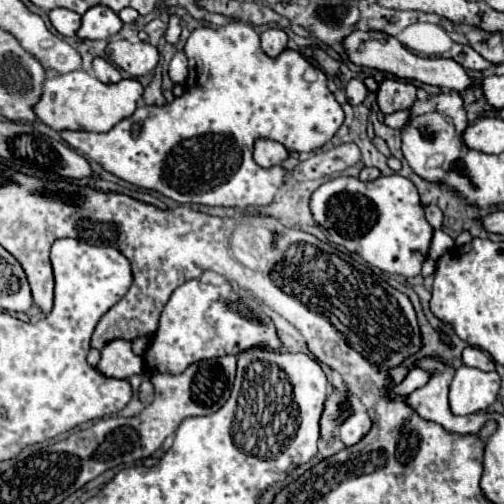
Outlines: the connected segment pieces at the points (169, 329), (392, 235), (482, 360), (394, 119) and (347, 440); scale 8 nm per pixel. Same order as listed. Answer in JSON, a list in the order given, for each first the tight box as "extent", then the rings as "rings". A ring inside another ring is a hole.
[{"extent":[144,279,284,375],"rings":[[[198,279],[180,285],[162,309],[156,333],[144,351],[144,363],[150,371],[180,375],[188,365],[196,361],[240,355],[248,349],[272,349],[274,353],[284,353],[284,345],[276,333],[274,321],[262,311],[254,297],[238,293],[232,285],[224,283],[214,287]]]},{"extent":[310,175,434,275],"rings":[[[390,175],[362,183],[356,177],[338,177],[312,193],[310,209],[330,243],[342,243],[352,253],[358,251],[364,261],[386,273],[420,275],[434,229],[424,217],[418,191],[410,179]]]},{"extent":[462,347,496,371],"rings":[[[466,347],[462,353],[462,363],[470,365],[470,367],[478,367],[482,371],[494,371],[496,369],[494,361],[484,351],[480,351],[478,347]]]},{"extent":[384,109,410,129],"rings":[[[406,109],[396,111],[396,113],[388,115],[388,117],[384,117],[384,123],[386,123],[388,127],[394,127],[394,129],[404,127],[408,121],[410,121],[410,111],[406,111]]]},{"extent":[340,411,372,447],"rings":[[[354,411],[342,425],[340,425],[340,439],[346,447],[358,443],[372,427],[372,421],[366,411]]]}]

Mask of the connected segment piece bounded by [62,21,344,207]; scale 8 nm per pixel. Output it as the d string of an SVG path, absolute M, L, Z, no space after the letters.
M232 21L218 29L194 29L184 45L188 57L188 79L184 95L170 105L140 105L132 117L116 123L108 133L62 131L62 139L100 163L112 175L156 191L182 205L222 205L248 207L248 165L254 153L256 139L272 139L282 143L288 151L320 149L344 123L344 111L328 89L328 77L316 69L316 79L308 81L306 71L312 67L298 51L286 49L278 57L268 57L260 49L258 33L240 21Z

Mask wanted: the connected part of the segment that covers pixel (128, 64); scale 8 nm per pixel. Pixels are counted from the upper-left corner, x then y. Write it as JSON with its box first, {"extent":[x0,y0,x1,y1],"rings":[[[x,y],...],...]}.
{"extent":[106,39,158,77],"rings":[[[112,39],[106,45],[106,55],[128,75],[140,77],[158,65],[158,51],[150,43],[130,43],[126,39]]]}

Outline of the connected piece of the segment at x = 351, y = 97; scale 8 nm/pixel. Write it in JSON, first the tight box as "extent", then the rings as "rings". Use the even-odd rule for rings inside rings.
{"extent":[346,79,368,105],"rings":[[[350,79],[350,83],[346,85],[346,97],[350,105],[360,105],[368,95],[366,85],[360,79]]]}

